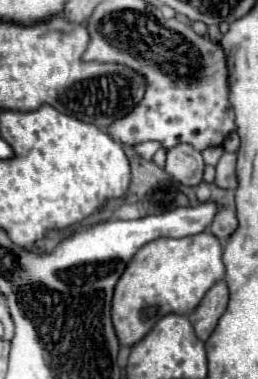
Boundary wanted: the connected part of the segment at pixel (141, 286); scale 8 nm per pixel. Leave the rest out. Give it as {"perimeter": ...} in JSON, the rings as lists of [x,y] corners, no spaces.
{"perimeter":[[[211,232],[185,238],[159,238],[145,244],[121,274],[111,306],[111,320],[121,346],[133,346],[167,314],[191,314],[205,292],[221,280],[225,266],[221,262],[221,244]]]}

